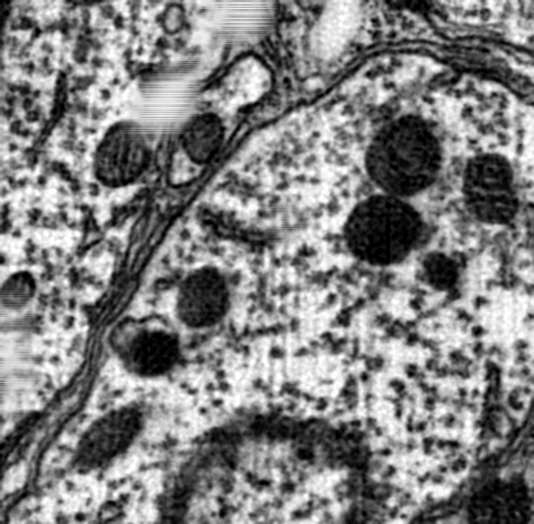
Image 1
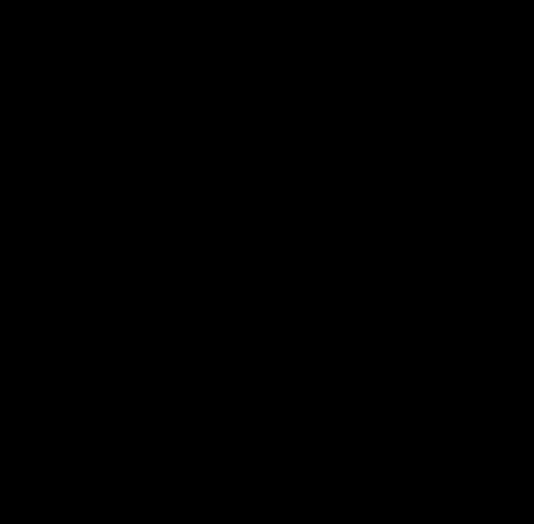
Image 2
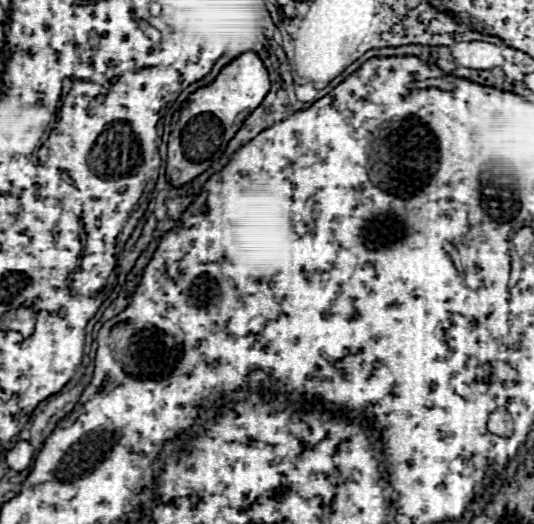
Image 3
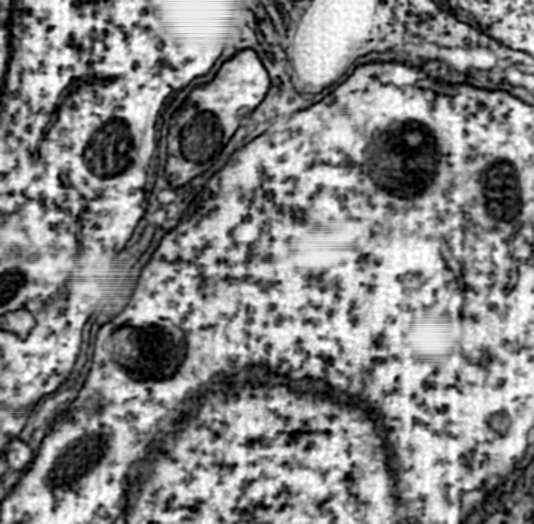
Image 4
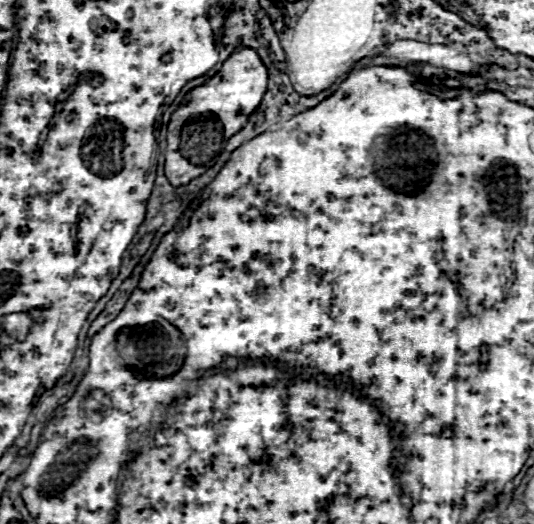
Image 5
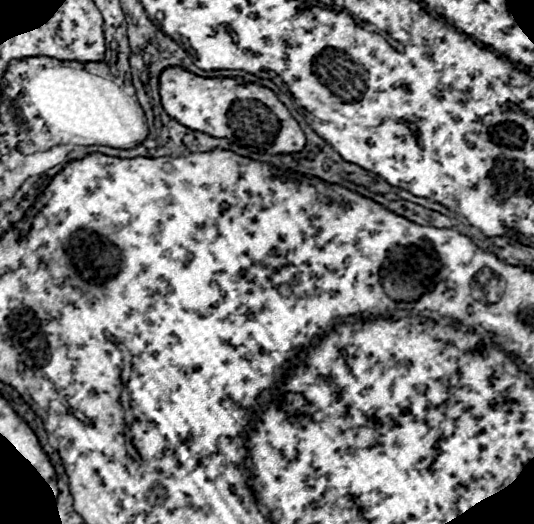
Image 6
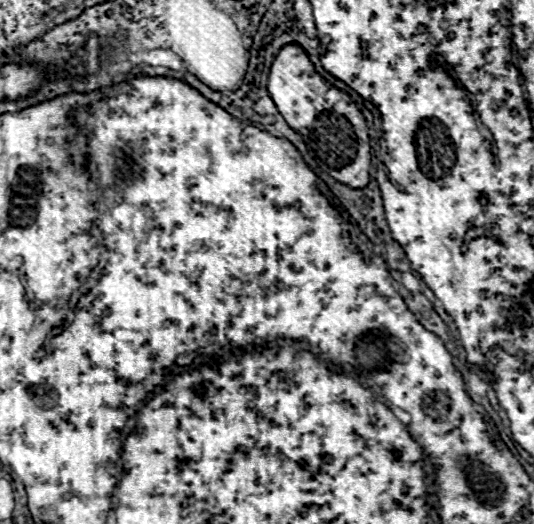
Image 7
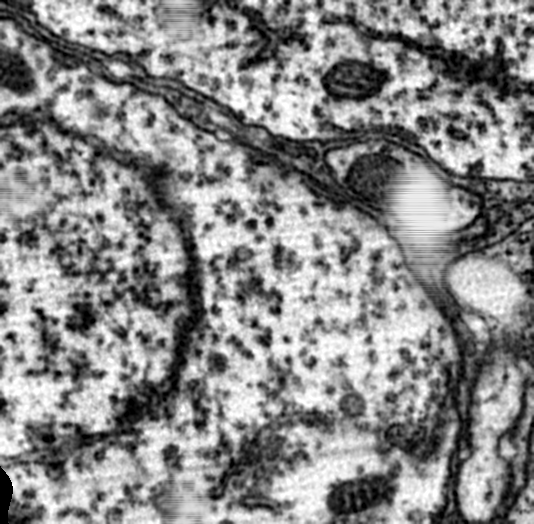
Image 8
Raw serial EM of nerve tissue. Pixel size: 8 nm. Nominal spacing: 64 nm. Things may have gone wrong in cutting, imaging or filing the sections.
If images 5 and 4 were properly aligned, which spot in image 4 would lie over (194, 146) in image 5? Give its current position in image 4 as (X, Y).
(194, 146)

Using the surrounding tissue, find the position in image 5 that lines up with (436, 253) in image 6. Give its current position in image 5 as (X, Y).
(121, 349)

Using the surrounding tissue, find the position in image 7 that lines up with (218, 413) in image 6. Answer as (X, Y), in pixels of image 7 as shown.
(142, 361)

